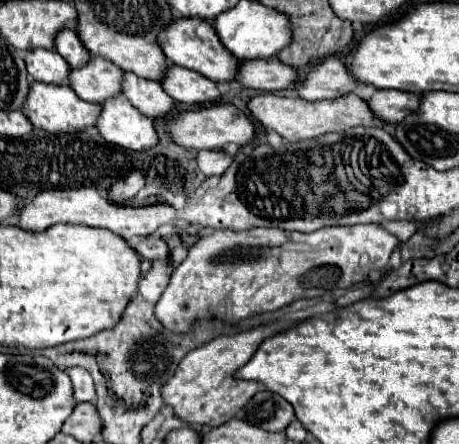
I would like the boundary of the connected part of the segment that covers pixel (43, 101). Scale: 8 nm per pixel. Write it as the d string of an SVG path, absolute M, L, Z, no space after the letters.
M39 81L31 85L31 91L27 95L27 103L23 109L35 127L41 127L49 133L77 133L77 131L83 131L85 127L95 127L101 113L99 105L79 99L79 95L69 85L61 85L61 87L47 85L47 83L43 85Z

